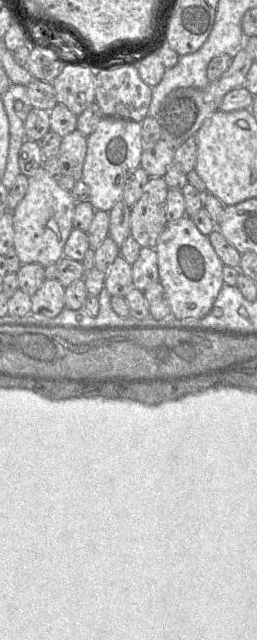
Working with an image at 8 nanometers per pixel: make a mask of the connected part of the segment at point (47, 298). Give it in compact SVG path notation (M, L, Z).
M45 280L31 297L31 313L54 318L65 309L65 287L57 280Z

